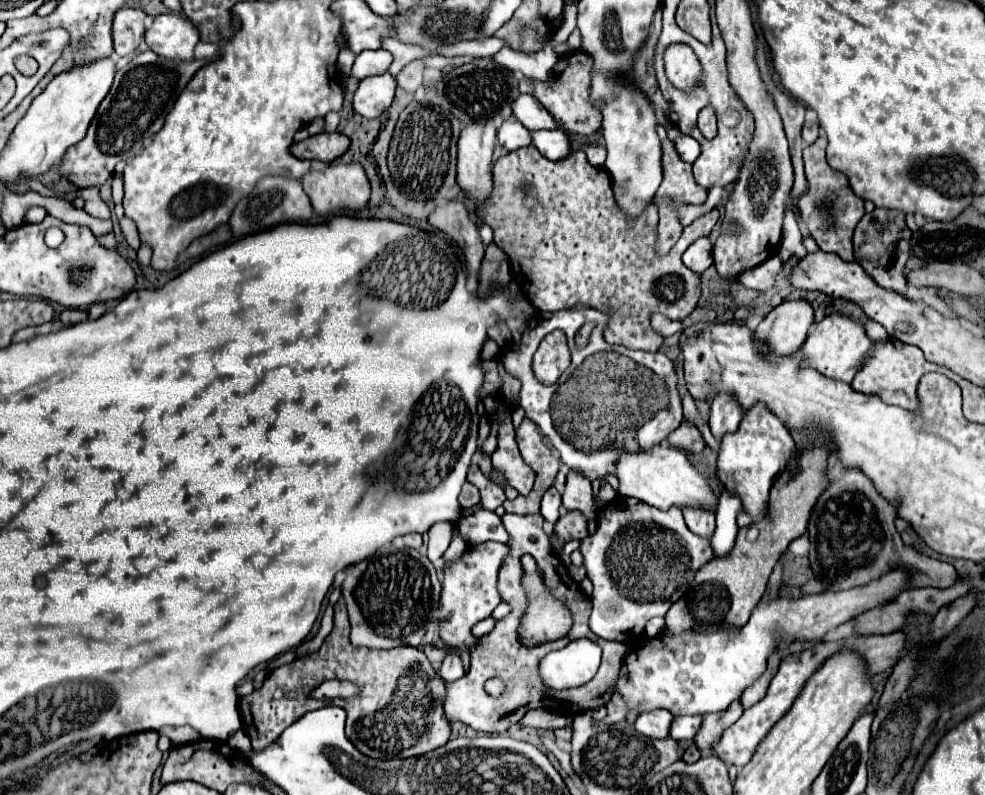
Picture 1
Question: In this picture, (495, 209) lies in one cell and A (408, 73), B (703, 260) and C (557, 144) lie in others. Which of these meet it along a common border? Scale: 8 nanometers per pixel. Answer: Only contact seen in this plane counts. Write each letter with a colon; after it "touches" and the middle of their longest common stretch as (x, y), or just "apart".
A: apart
B: touches (683, 254)
C: touches (548, 157)

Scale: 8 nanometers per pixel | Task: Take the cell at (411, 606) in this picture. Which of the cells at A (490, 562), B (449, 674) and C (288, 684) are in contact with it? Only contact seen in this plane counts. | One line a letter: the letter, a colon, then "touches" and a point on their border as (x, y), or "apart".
A: touches (440, 589)
B: apart
C: touches (367, 646)

